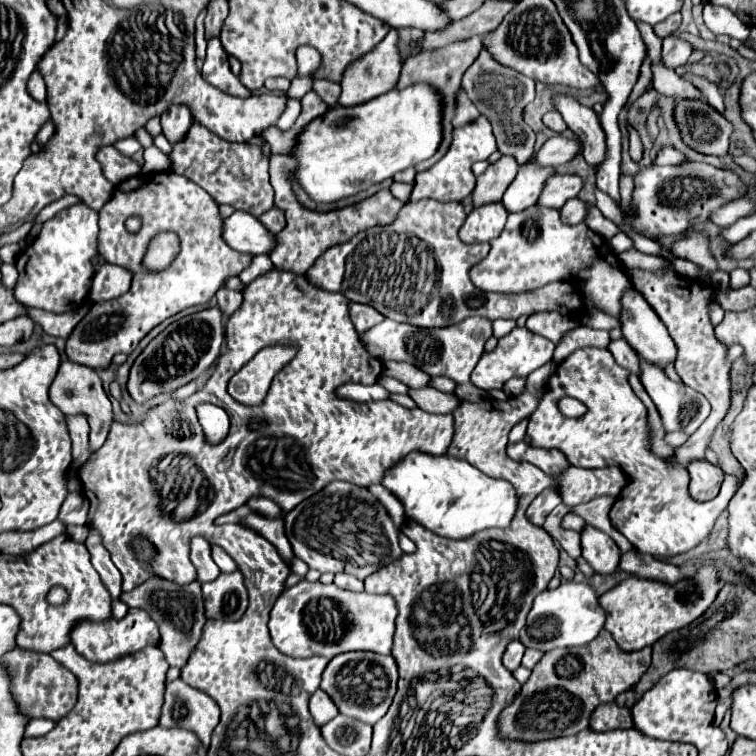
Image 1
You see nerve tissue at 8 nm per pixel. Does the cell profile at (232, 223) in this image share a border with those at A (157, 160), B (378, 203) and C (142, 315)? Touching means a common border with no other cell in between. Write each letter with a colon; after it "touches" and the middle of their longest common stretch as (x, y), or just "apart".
A: apart
B: touches (273, 244)
C: touches (231, 246)

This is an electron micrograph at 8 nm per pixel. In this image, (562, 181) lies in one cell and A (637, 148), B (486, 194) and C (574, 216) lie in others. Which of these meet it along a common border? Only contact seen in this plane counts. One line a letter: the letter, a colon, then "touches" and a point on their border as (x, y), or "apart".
A: apart
B: apart
C: touches (566, 201)

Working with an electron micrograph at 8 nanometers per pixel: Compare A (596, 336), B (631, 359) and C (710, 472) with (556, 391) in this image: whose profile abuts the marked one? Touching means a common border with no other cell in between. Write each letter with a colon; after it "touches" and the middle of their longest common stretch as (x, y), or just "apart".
A: touches (582, 348)
B: touches (617, 362)
C: touches (699, 500)

